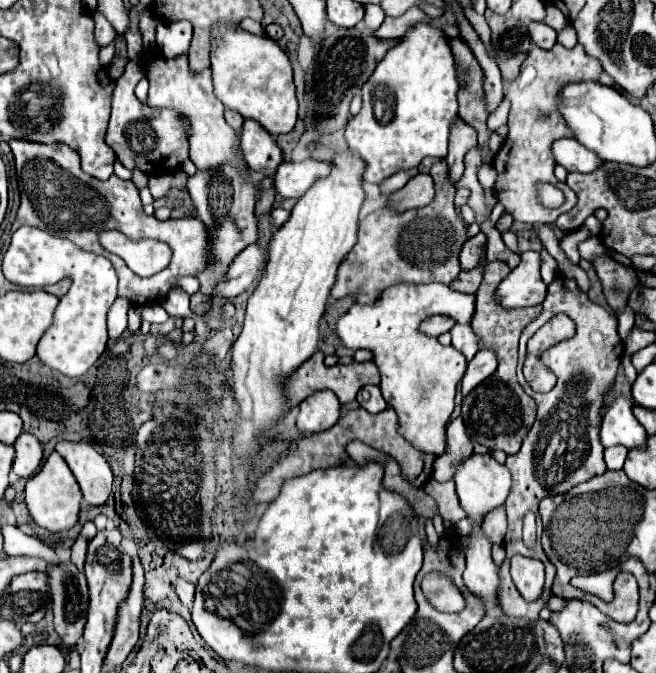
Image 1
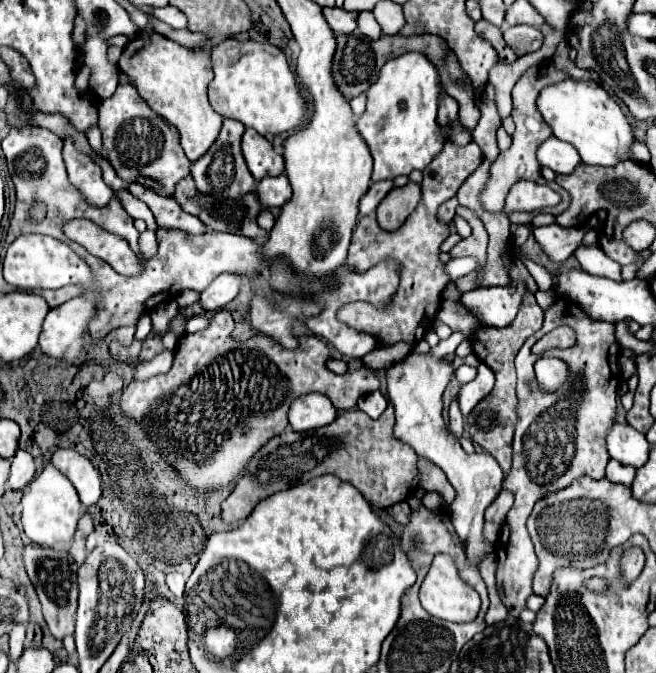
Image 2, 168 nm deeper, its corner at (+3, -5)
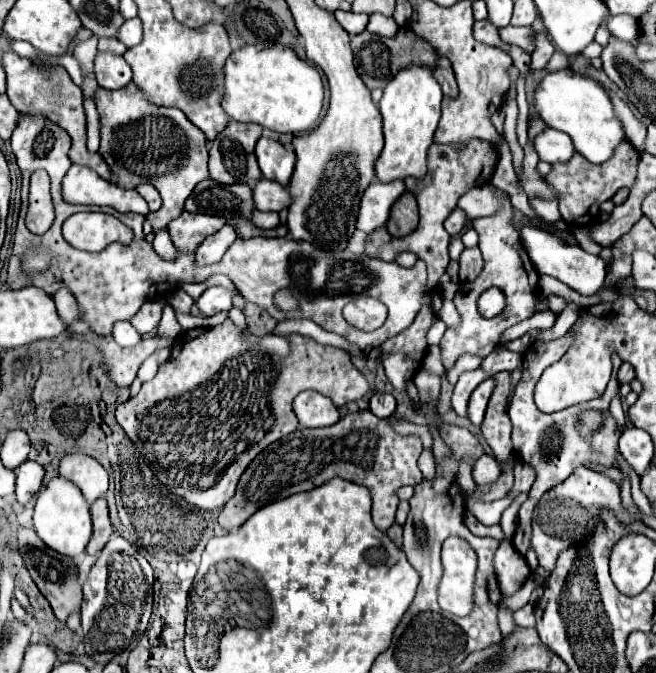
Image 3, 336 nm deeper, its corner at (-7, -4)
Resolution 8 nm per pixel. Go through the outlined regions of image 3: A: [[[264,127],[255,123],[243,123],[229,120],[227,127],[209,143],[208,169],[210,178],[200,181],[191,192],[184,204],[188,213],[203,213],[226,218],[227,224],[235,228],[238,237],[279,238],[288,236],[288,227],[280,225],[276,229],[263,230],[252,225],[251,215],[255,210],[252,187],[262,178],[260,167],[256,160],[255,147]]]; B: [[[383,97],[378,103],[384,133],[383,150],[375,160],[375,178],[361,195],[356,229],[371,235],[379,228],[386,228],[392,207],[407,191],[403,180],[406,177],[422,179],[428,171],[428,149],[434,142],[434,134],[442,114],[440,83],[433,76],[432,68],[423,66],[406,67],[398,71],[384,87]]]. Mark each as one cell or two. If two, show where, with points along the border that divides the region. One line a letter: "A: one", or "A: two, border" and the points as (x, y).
A: two, border (210, 178), (225, 184), (245, 182), (251, 188)
B: two, border (376, 180), (378, 179), (382, 182), (396, 179), (402, 180)

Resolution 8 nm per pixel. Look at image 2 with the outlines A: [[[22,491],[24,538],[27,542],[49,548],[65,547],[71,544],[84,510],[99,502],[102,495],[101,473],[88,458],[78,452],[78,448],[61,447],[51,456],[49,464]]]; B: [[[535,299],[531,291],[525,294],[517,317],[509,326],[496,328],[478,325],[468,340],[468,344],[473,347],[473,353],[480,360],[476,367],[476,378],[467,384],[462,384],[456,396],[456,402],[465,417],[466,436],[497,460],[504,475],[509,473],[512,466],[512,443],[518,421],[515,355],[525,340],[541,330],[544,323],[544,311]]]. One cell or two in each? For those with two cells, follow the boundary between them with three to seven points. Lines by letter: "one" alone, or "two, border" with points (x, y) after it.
A: two, border (50, 461), (72, 485), (83, 510)
B: two, border (480, 362), (482, 361), (492, 371), (494, 378), (493, 386), (466, 417)

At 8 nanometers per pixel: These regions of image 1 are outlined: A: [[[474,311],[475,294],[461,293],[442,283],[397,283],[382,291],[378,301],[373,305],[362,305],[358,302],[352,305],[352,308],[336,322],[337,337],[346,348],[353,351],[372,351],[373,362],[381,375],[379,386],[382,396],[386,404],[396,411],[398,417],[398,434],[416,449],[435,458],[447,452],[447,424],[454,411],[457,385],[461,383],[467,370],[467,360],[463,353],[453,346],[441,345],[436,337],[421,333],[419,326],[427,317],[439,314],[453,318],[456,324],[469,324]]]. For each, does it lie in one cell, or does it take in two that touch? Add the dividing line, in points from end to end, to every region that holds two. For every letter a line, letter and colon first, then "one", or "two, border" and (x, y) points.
A: one

